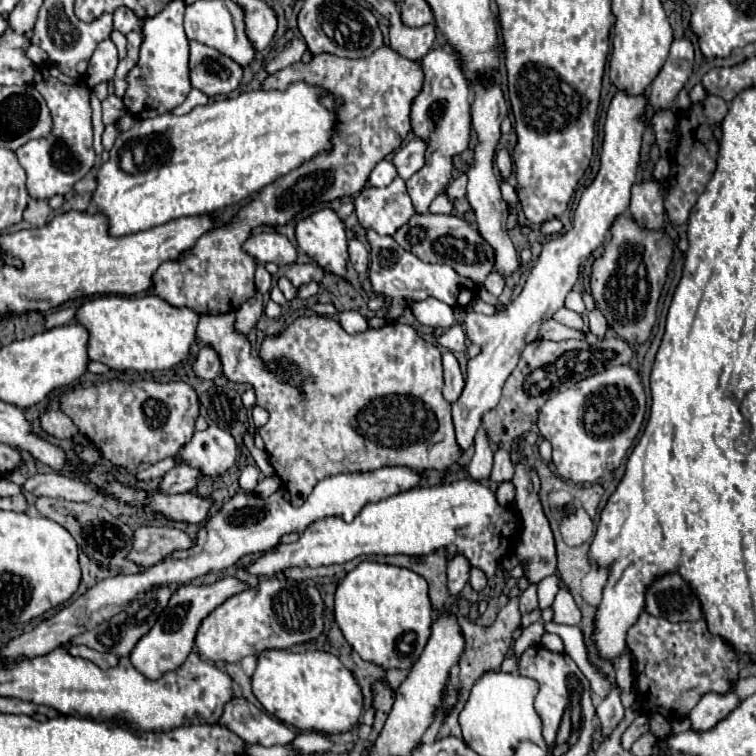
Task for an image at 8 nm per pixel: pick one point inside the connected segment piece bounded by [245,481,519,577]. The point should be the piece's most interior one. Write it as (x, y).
(465, 517)

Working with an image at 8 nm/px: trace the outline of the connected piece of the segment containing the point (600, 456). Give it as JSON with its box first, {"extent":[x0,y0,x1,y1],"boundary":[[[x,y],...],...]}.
{"extent":[537,365,645,483],"boundary":[[[627,365],[607,369],[559,391],[545,401],[537,415],[543,439],[553,447],[553,465],[563,479],[593,483],[603,473],[615,471],[639,433],[645,417],[645,391],[637,371]]]}

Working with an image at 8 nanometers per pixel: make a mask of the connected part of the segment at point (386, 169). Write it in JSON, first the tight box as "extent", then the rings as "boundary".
{"extent":[369,159,397,187],"boundary":[[[383,159],[375,165],[375,169],[371,171],[371,177],[369,177],[369,185],[371,187],[387,187],[393,179],[397,177],[397,169],[393,167],[391,161]]]}

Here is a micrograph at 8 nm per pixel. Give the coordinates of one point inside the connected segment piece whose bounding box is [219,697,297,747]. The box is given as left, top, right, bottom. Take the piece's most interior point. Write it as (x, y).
(251, 724)

